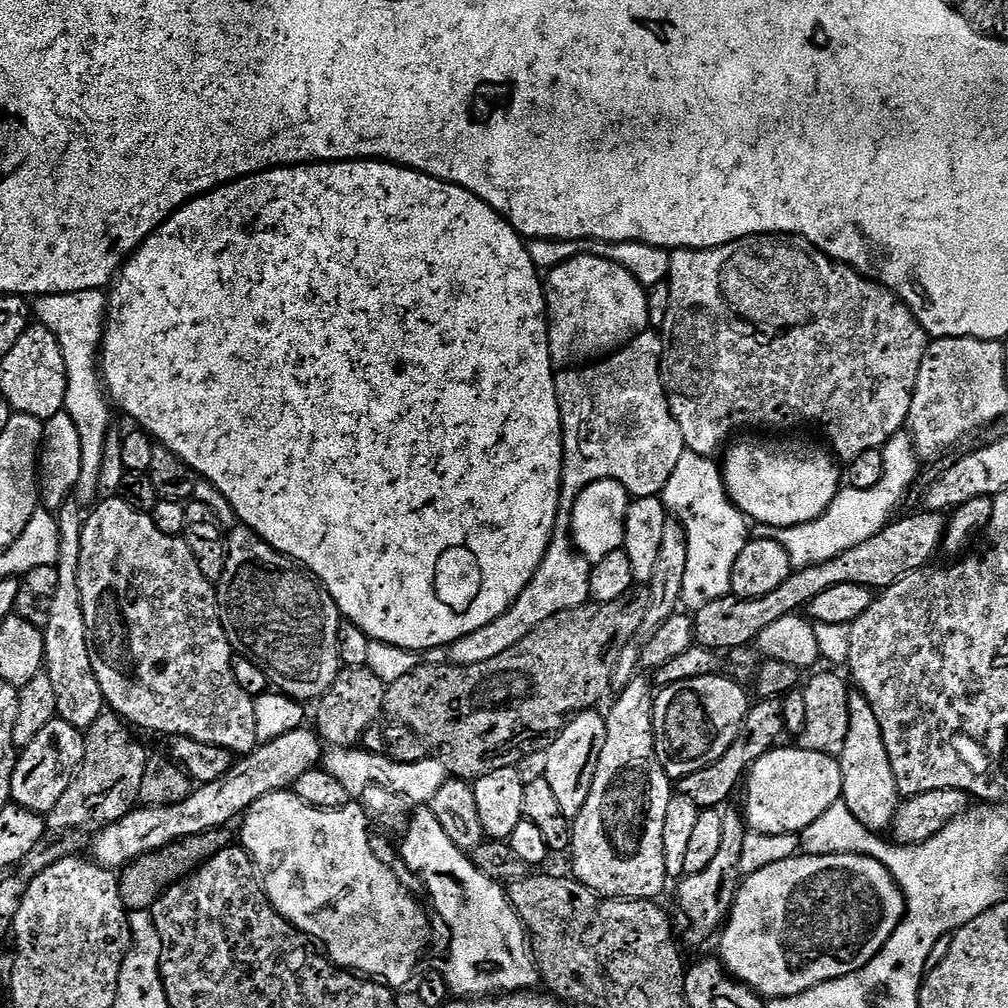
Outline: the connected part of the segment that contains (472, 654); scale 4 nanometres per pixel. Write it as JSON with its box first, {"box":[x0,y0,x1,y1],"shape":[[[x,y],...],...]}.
{"box":[466,492,592,661],"shape":[[[572,492],[572,496],[559,494],[558,518],[555,519],[555,528],[552,531],[552,540],[548,544],[547,554],[544,555],[534,578],[527,584],[526,590],[519,595],[515,603],[494,623],[467,637],[466,645],[468,644],[469,654],[467,657],[471,661],[484,660],[489,654],[508,649],[547,618],[589,601],[592,564],[576,552],[571,541],[572,510],[577,498],[575,492]]]}

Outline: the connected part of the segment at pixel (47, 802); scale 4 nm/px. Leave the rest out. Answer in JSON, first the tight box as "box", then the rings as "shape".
{"box":[13,717,85,814],"shape":[[[62,717],[53,719],[43,723],[33,740],[21,749],[21,756],[17,757],[13,765],[13,775],[18,777],[19,783],[21,780],[25,792],[30,795],[27,808],[41,814],[47,814],[55,808],[85,754],[85,735],[75,732],[75,726]]]}

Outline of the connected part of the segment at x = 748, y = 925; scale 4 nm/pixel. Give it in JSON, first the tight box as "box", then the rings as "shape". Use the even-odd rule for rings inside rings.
{"box":[718,854,886,998],"shape":[[[797,854],[787,857],[785,860],[776,861],[772,865],[767,865],[757,872],[745,875],[742,880],[744,885],[735,889],[735,900],[718,936],[718,939],[720,938],[720,956],[724,959],[725,966],[740,979],[737,981],[741,985],[747,986],[753,993],[759,994],[761,992],[764,998],[802,994],[804,991],[810,990],[815,984],[823,982],[823,980],[838,979],[845,972],[855,969],[861,962],[871,959],[878,949],[876,944],[868,944],[872,940],[872,935],[880,928],[880,900],[872,893],[872,887],[883,878],[884,874],[886,874],[886,868],[869,856]]]}

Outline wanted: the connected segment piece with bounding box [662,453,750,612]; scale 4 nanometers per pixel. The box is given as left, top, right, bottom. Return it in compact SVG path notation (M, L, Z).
M687 453L683 454L682 457L678 460L678 466L675 467L674 474L670 476L667 480L667 484L664 487L662 493L662 501L664 500L665 506L670 510L668 511L673 517L679 519L682 523L683 528L686 534L687 540L687 562L685 568L685 576L682 584L682 590L680 593L680 600L681 603L684 602L685 606L683 606L687 611L695 612L698 609L701 609L702 606L706 606L709 602L716 600L718 597L726 596L731 593L732 590L732 574L733 574L733 566L734 562L737 561L737 556L740 553L741 549L745 547L748 543L748 527L749 523L747 517L744 513L738 511L736 505L732 503L732 500L728 496L727 489L723 487L723 473L721 467L716 463L713 459L709 457L695 457L692 459L693 461L690 462L689 455Z

